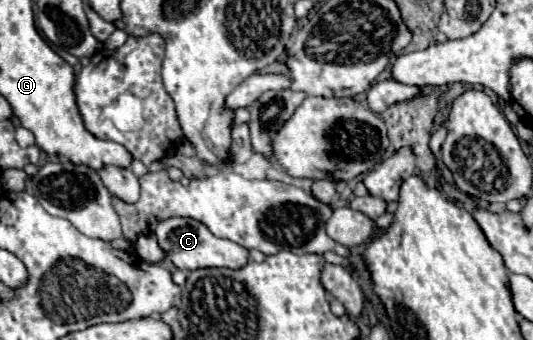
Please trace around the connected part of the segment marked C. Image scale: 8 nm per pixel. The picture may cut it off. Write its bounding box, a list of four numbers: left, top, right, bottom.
[156,217,248,269]

